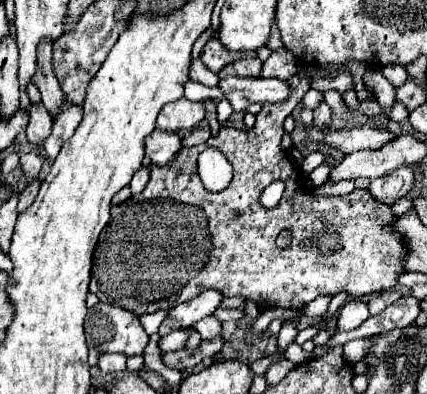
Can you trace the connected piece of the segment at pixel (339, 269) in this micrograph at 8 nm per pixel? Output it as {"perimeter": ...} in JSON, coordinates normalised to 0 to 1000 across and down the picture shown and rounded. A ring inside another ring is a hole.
{"perimeter":[[[703,170],[698,185],[674,201],[674,211],[684,211],[689,226],[684,251],[660,266],[614,266],[590,327],[567,332],[548,322],[515,322],[515,338],[492,348],[482,368],[426,373],[398,419],[351,424],[379,434],[351,434],[342,480],[262,536],[253,571],[253,637],[220,637],[211,744],[220,744],[239,769],[276,774],[319,799],[393,789],[412,769],[440,764],[487,734],[506,734],[529,754],[590,759],[609,784],[656,779],[703,789],[745,749],[787,749],[796,739],[815,739],[829,754],[848,754],[927,723],[927,703],[946,688],[946,673],[937,668],[937,602],[909,586],[909,566],[923,556],[918,530],[904,515],[885,515],[862,480],[829,480],[801,500],[735,495],[717,449],[707,449],[707,429],[693,424],[670,378],[660,378],[656,358],[665,338],[665,302],[726,226],[721,175]],[[482,373],[515,378],[548,424],[539,470],[515,490],[492,490],[478,480],[459,434],[459,404]],[[646,454],[670,464],[665,500],[642,530],[618,530],[604,500],[614,480]],[[553,541],[562,541],[557,556],[548,556]],[[656,581],[684,586],[684,617],[670,632],[646,627]],[[707,607],[735,607],[735,627],[703,627]]]}

